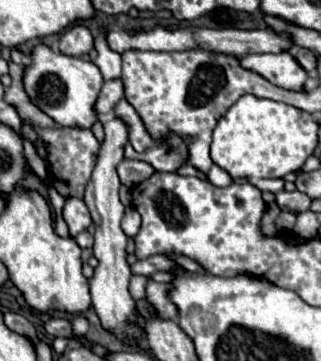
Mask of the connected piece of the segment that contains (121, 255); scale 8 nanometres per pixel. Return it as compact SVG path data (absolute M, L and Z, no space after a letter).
M112 117L108 123L104 123L104 141L98 151L98 161L92 173L92 179L86 187L84 201L92 213L92 221L96 227L94 233L94 257L98 259L98 267L94 269L94 275L88 279L90 285L90 299L96 315L100 317L102 325L110 331L114 331L122 341L126 339L138 339L142 335L142 329L134 325L136 317L136 303L128 293L128 281L130 281L130 267L126 263L126 235L120 229L120 219L124 215L124 205L118 199L118 173L116 165L124 159L124 145L128 143L128 129L118 117Z

